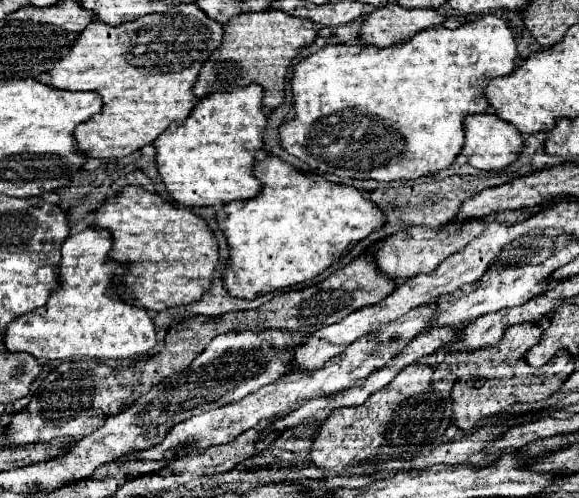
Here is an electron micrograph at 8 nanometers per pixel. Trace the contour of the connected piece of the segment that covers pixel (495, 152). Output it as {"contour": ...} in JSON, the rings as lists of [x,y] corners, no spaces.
{"contour":[[[477,113],[477,115],[469,115],[465,119],[465,145],[463,145],[463,155],[467,157],[469,165],[473,165],[475,169],[483,169],[483,171],[493,171],[493,169],[503,169],[507,165],[511,165],[521,149],[523,149],[523,135],[517,131],[517,127],[499,121],[499,117],[495,113]]]}

